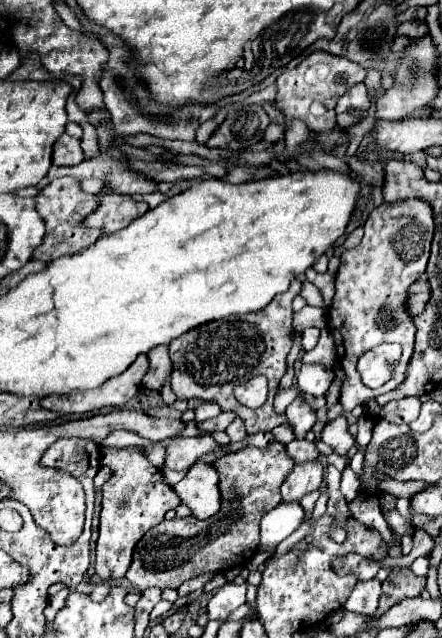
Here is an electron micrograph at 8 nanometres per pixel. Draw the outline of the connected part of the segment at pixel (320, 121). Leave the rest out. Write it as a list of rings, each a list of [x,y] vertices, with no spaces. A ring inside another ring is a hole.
[[[313,52],[299,66],[283,72],[277,78],[277,100],[275,102],[283,114],[301,118],[309,126],[311,132],[315,134],[331,132],[337,126],[335,124],[335,104],[339,96],[353,84],[363,82],[363,78],[365,78],[365,70],[357,62],[347,62],[347,58],[335,58],[335,54],[327,54],[327,52]],[[315,102],[325,106],[325,112],[319,116],[315,116],[311,110]]]

